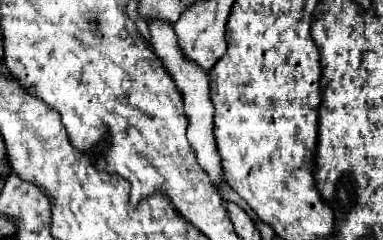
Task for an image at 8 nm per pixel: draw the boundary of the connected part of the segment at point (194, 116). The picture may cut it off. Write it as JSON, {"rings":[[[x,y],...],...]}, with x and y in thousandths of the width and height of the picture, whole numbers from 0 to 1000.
{"rings":[[[397,92],[397,108],[386,108],[386,125],[392,125],[392,192],[402,200],[402,225],[413,233],[418,267],[428,275],[428,292],[444,308],[444,325],[454,333],[454,350],[465,358],[465,375],[480,400],[480,475],[491,492],[491,592],[512,633],[517,683],[543,725],[564,800],[574,800],[574,775],[585,758],[585,725],[574,700],[574,642],[564,625],[564,583],[554,558],[554,542],[559,542],[559,517],[554,517],[559,442],[548,425],[543,308],[533,292],[522,292],[522,275],[512,275],[512,258],[491,258],[491,242],[480,242],[470,225],[470,192],[460,192],[454,108],[439,108],[439,92]]]}

